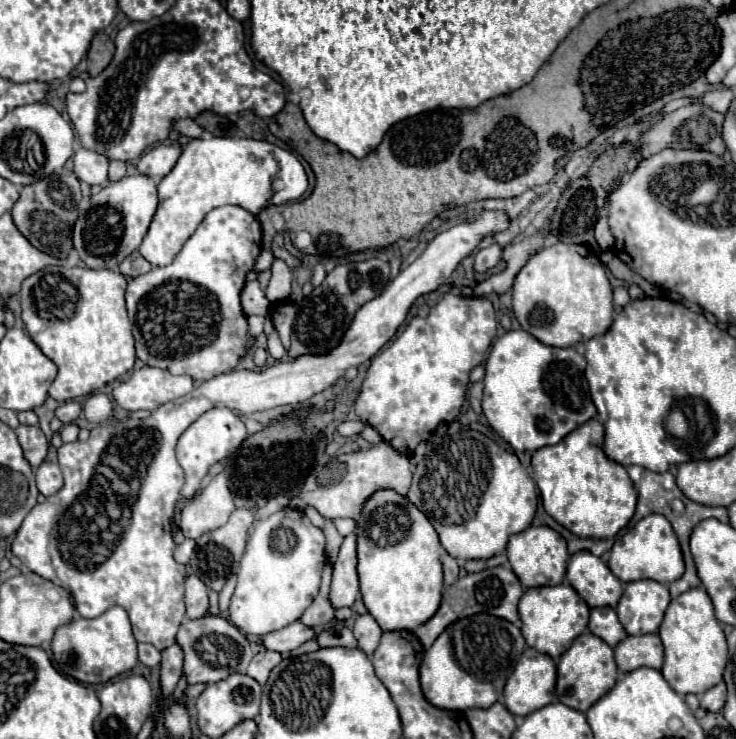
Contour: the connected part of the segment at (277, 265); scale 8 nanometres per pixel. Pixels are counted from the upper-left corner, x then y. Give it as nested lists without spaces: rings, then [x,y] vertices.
[[[275,258],[273,266],[271,266],[271,282],[265,290],[269,302],[283,302],[285,298],[291,296],[291,270],[289,266]]]

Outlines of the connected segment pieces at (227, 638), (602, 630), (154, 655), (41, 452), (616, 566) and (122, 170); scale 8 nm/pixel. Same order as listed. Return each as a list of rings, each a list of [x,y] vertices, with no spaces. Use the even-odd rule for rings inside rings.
[[[203,616],[197,620],[187,620],[181,624],[177,632],[177,644],[183,650],[183,676],[189,684],[211,684],[219,682],[221,678],[229,674],[245,674],[253,650],[249,646],[249,640],[225,618],[221,616]]]
[[[591,608],[591,620],[589,620],[589,630],[605,640],[609,646],[617,646],[621,640],[627,638],[625,628],[621,626],[617,614],[613,608]]]
[[[139,644],[139,662],[153,668],[161,662],[161,652],[153,644]]]
[[[21,424],[15,430],[15,434],[17,434],[19,444],[25,452],[25,458],[29,460],[29,464],[33,468],[37,468],[47,456],[47,438],[45,438],[45,434],[41,432],[39,426],[27,426],[27,424]]]
[[[649,514],[647,518],[639,520],[629,534],[625,534],[623,538],[619,538],[613,544],[609,568],[621,582],[651,578],[661,584],[669,584],[669,582],[681,578],[685,572],[685,564],[683,564],[677,534],[673,532],[669,520],[661,514]]]
[[[115,160],[109,161],[108,177],[111,181],[120,180],[126,175],[126,171],[126,163]]]

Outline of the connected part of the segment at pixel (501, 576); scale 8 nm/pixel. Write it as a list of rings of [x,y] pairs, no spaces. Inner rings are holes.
[[[495,566],[495,568],[489,568],[489,570],[483,570],[483,572],[477,572],[477,574],[467,574],[465,578],[459,578],[457,582],[453,582],[451,586],[445,588],[443,592],[443,600],[441,600],[441,606],[439,610],[435,612],[435,616],[421,624],[415,634],[417,638],[421,640],[423,648],[427,650],[433,640],[449,626],[453,624],[453,620],[457,618],[465,618],[465,616],[473,616],[473,614],[479,614],[479,612],[487,612],[487,614],[493,614],[493,616],[501,616],[513,624],[519,622],[519,614],[517,614],[517,604],[519,604],[519,598],[523,594],[523,586],[521,582],[517,580],[517,574],[507,568],[507,566]]]

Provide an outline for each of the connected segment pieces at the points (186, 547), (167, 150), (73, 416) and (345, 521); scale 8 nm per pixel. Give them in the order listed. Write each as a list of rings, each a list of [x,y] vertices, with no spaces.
[[[185,540],[181,546],[177,546],[175,550],[175,560],[179,564],[187,564],[191,560],[191,550],[195,548],[195,542],[193,540]]]
[[[161,144],[161,146],[155,146],[149,152],[145,152],[141,156],[141,160],[137,162],[137,168],[141,174],[147,174],[147,176],[159,180],[171,172],[171,168],[179,156],[181,156],[179,144],[169,144],[169,146]]]
[[[71,400],[71,402],[63,402],[63,404],[57,408],[55,416],[57,416],[63,424],[69,424],[69,422],[75,422],[81,412],[83,412],[81,404],[75,402],[75,400]]]
[[[337,518],[335,520],[335,526],[337,526],[339,534],[347,536],[347,534],[351,534],[357,528],[357,520],[355,518]]]

